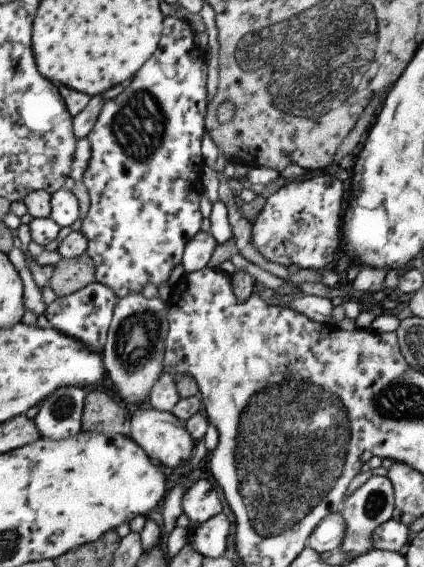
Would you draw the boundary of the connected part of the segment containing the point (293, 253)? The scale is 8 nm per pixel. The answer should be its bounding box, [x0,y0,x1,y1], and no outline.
[251,173,346,269]

